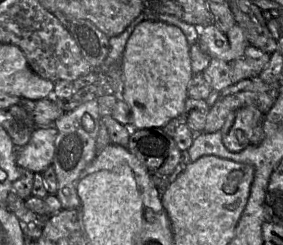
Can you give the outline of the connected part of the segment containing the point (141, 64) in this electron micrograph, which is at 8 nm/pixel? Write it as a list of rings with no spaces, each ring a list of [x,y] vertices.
[[[159,20],[139,23],[127,41],[121,70],[120,97],[131,111],[133,128],[130,130],[163,128],[183,113],[193,73],[189,44],[179,27]]]

